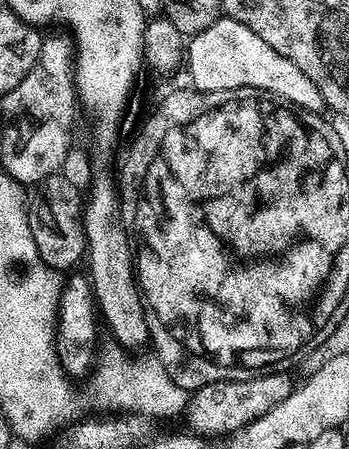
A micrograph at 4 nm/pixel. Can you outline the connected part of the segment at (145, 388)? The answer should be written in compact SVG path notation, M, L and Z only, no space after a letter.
M111 343L98 353L96 369L96 405L108 415L139 415L151 417L176 417L185 412L186 391L170 379L155 356L131 357L129 350L119 343Z

